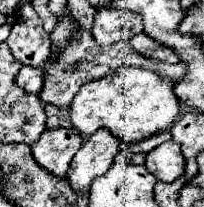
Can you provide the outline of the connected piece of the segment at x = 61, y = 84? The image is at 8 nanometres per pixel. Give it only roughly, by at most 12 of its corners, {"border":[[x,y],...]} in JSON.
{"border":[[74,29],[70,47],[50,59],[40,99],[68,107],[82,83],[132,65],[172,83],[186,63],[146,59],[128,41],[98,47]]}

